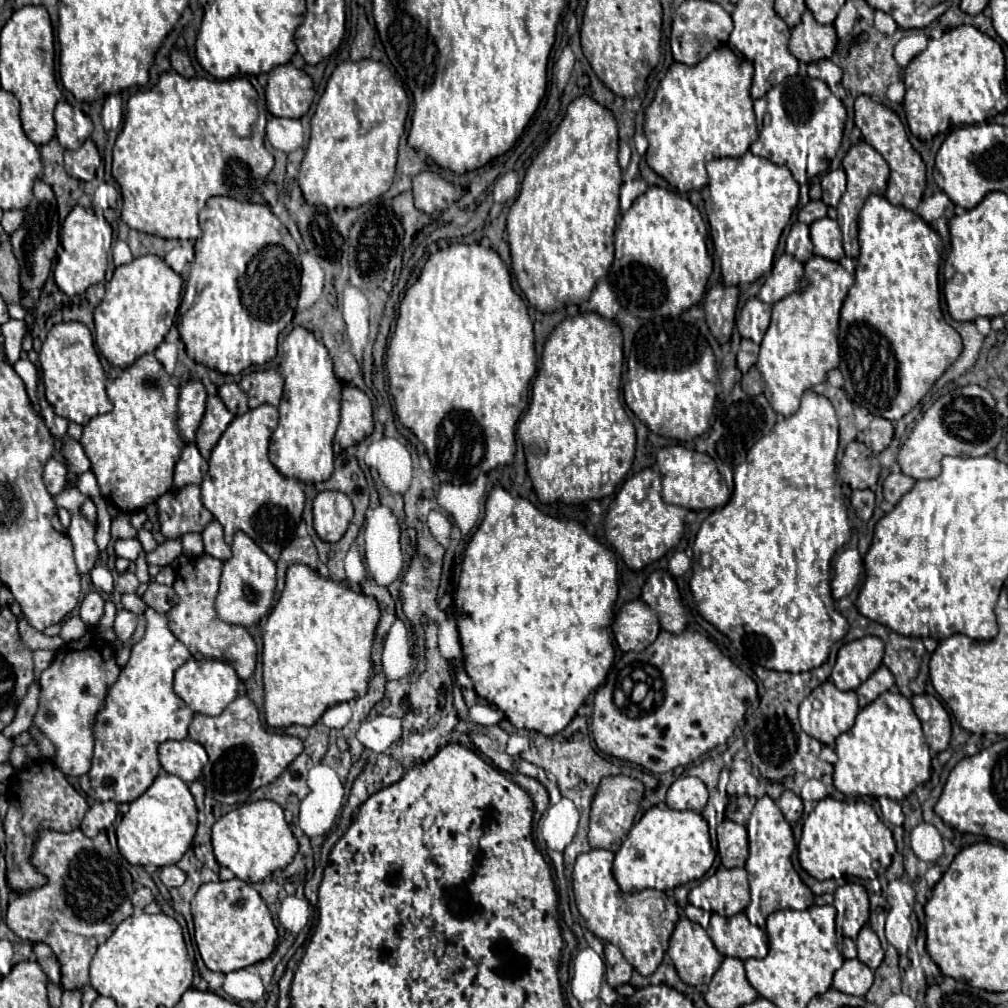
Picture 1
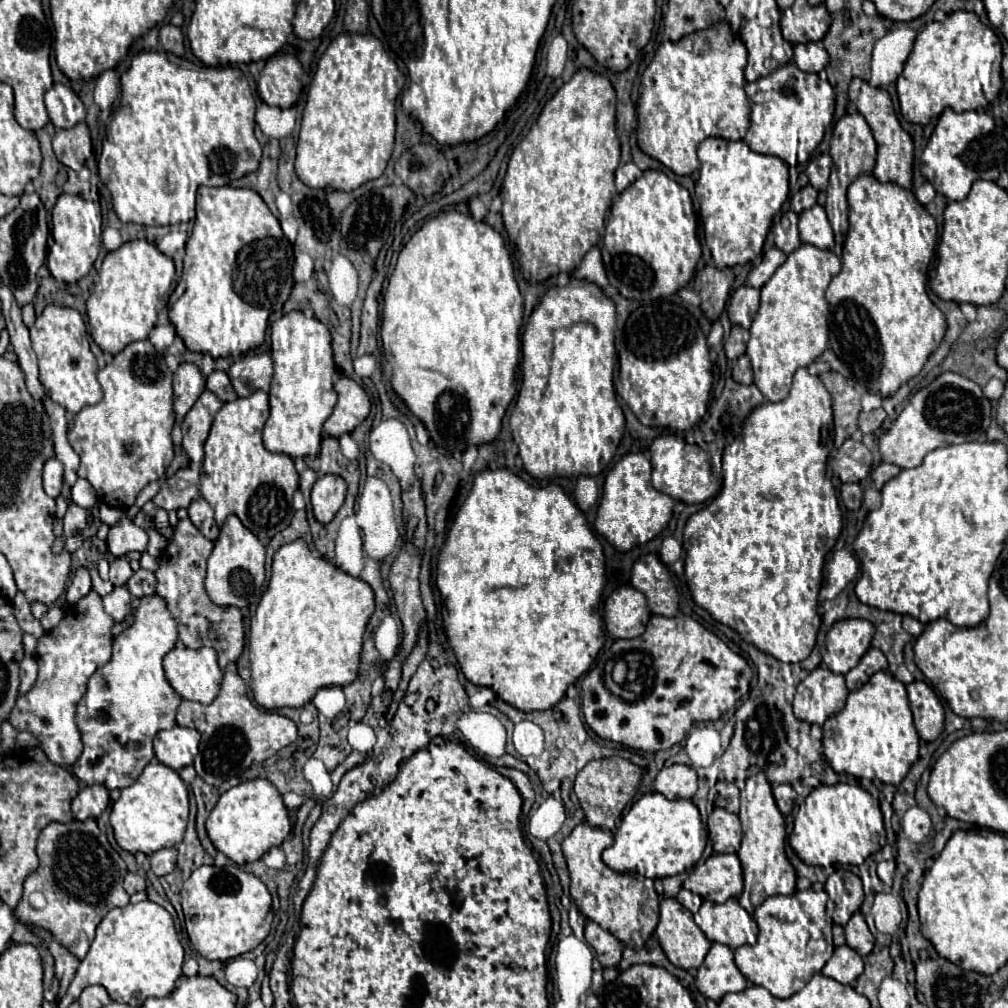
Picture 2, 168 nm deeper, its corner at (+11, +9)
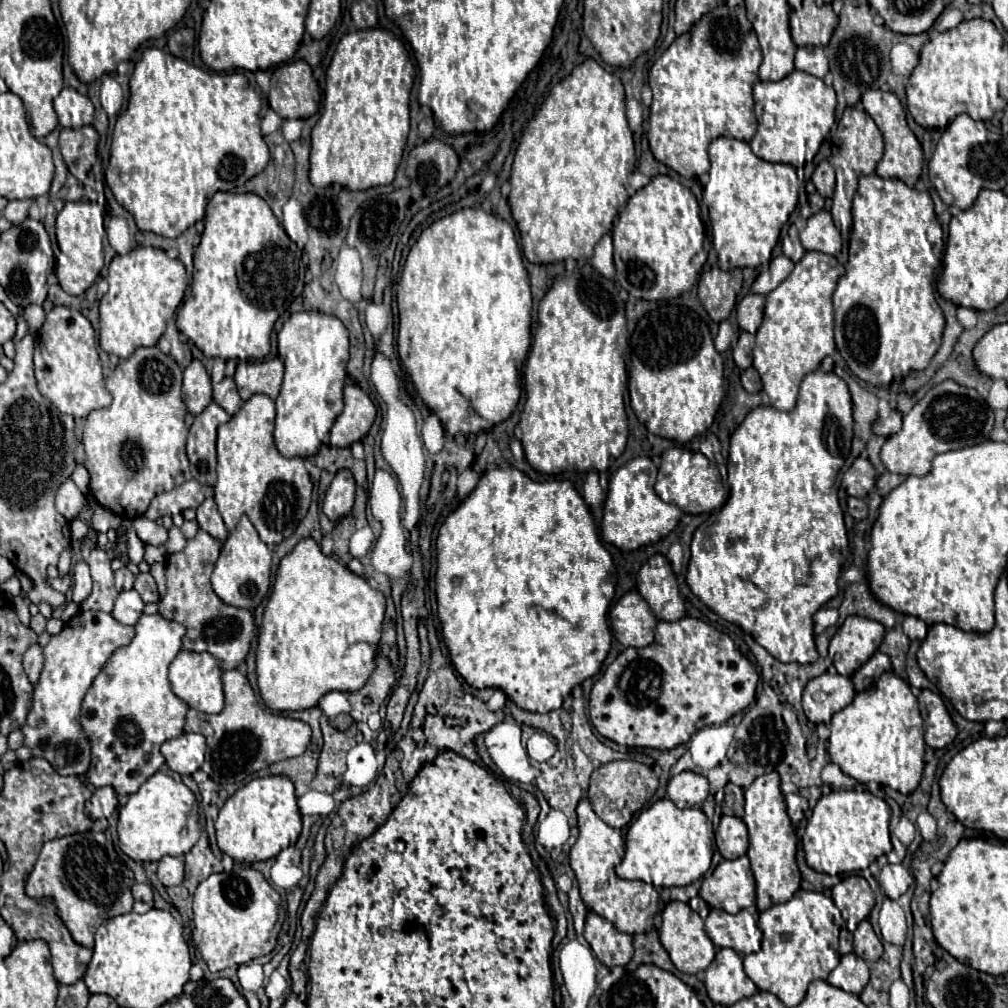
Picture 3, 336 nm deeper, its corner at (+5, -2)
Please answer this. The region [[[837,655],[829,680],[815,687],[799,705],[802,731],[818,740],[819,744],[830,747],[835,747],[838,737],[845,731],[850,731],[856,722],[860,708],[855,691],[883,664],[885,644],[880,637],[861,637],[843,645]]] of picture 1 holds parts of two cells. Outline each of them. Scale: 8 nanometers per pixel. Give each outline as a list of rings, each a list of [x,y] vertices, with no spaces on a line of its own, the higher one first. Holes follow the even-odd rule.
[[[861,637],[843,645],[837,655],[829,680],[840,691],[856,691],[883,664],[885,644],[880,637]]]
[[[832,680],[825,681],[810,692],[799,705],[799,723],[802,731],[814,737],[819,744],[835,747],[836,740],[845,731],[850,731],[856,722],[859,704],[855,691],[840,691]]]

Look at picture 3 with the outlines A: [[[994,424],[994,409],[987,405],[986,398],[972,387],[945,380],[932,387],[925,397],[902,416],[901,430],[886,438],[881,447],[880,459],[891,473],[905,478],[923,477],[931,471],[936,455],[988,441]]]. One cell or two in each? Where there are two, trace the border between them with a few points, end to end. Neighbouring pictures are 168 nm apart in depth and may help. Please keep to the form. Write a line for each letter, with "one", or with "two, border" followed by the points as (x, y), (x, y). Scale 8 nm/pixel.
A: one

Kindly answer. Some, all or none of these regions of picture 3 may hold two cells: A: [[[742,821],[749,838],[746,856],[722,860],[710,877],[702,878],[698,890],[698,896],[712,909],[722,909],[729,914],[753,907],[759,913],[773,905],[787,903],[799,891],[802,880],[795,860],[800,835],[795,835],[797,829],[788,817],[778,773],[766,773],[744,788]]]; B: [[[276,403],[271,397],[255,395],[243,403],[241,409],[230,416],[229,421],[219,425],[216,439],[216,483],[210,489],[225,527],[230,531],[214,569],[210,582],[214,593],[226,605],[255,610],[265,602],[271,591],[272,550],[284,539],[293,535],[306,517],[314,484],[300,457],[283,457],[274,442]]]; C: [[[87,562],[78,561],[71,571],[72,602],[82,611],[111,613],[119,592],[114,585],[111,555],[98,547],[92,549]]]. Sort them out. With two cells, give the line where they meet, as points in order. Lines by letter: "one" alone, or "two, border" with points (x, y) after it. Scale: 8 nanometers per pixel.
A: two, border (746, 855), (755, 883), (754, 907)
B: two, border (231, 532), (239, 519), (245, 515), (260, 540), (271, 550)
C: two, border (87, 562), (92, 585), (90, 592), (80, 606)

